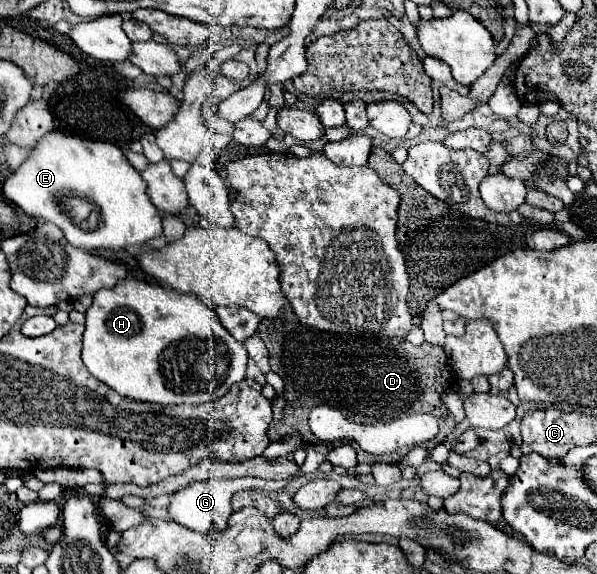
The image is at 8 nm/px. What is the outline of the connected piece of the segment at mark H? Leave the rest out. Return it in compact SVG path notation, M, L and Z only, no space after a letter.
M124 278L114 288L94 294L94 302L86 312L82 360L92 376L122 396L160 406L196 406L220 400L246 376L248 352L244 344L236 342L236 338L232 338L232 334L228 334L228 330L220 324L218 314L208 304L200 302L200 298L194 294L184 294L136 278Z

